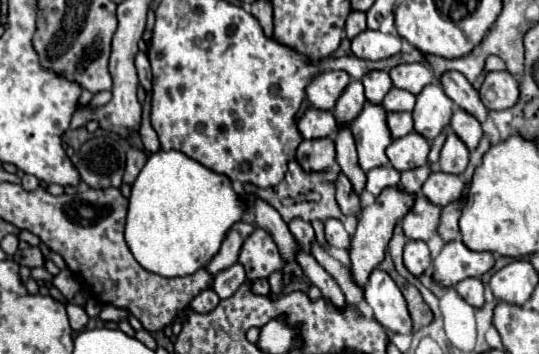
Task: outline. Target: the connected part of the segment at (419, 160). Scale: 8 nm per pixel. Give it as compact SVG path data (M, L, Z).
M411 131L405 137L395 139L387 147L387 157L389 157L391 165L401 173L425 165L427 155L429 155L429 143L425 141L425 137L421 137L415 131Z

